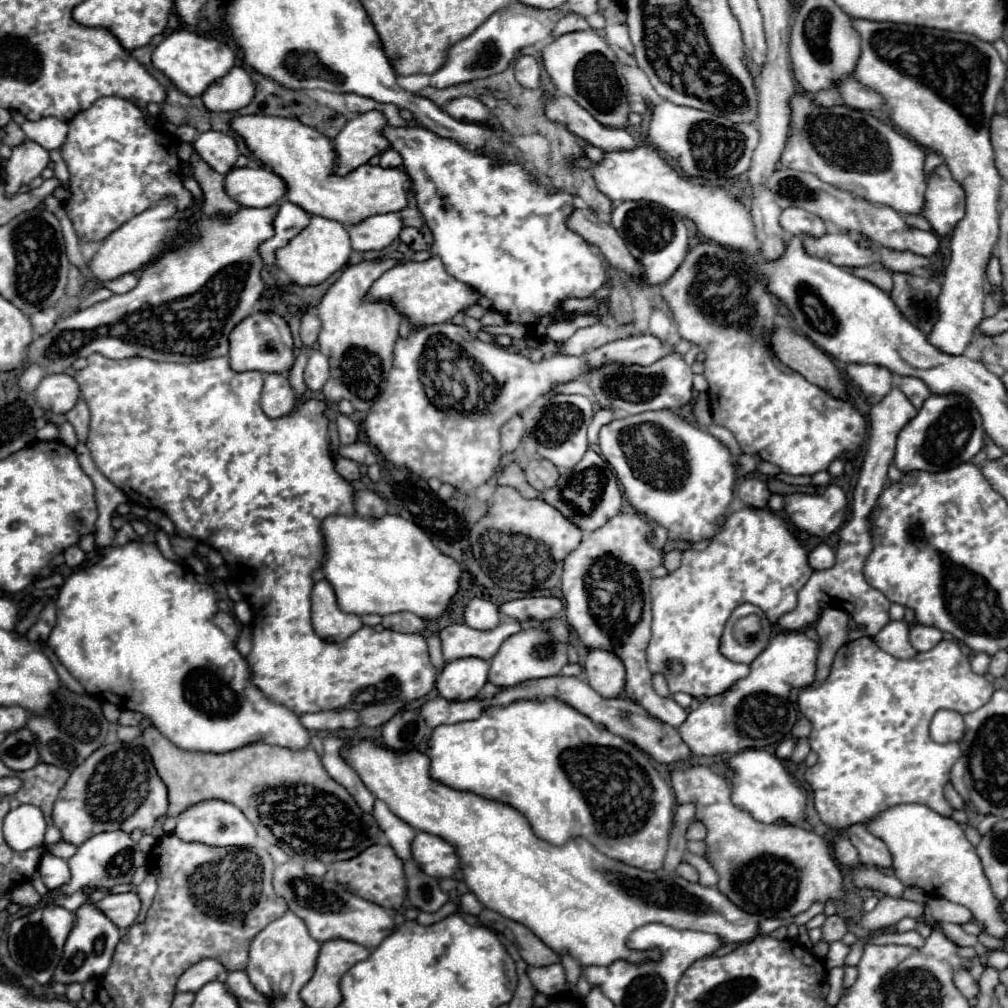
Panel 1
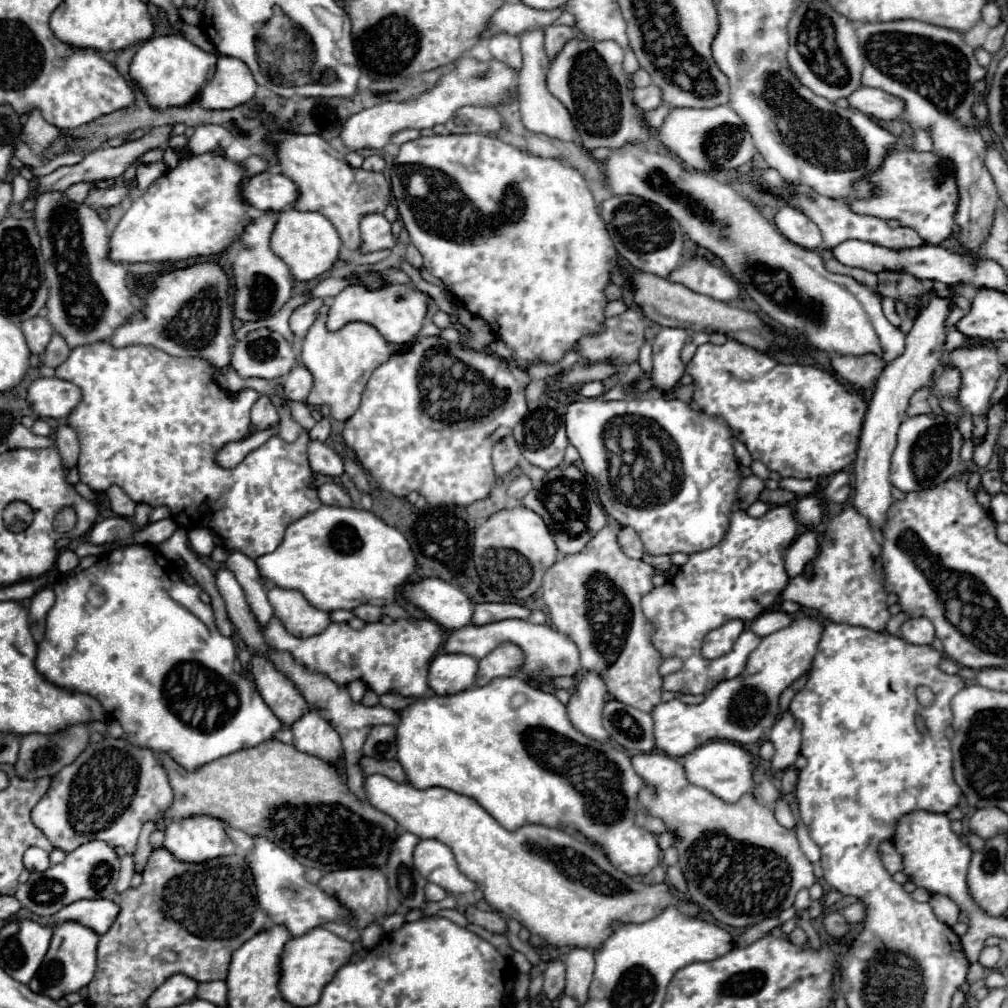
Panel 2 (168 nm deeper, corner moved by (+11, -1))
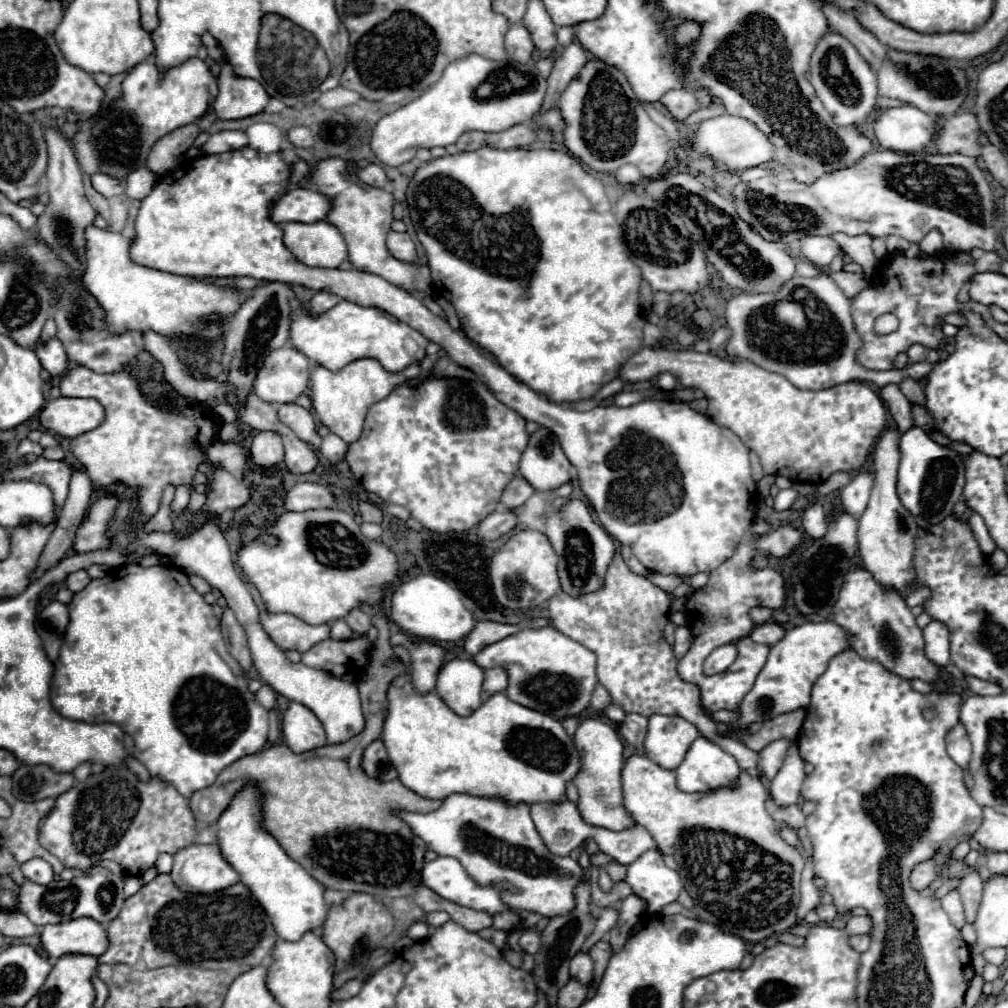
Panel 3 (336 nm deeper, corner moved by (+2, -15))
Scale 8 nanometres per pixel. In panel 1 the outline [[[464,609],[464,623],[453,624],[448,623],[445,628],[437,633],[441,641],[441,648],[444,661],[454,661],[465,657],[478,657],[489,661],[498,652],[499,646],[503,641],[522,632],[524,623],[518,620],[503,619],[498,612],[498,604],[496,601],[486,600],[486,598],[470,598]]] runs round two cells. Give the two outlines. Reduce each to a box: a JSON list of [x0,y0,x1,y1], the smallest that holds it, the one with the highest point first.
[[463,598,502,630],[437,619,524,661]]

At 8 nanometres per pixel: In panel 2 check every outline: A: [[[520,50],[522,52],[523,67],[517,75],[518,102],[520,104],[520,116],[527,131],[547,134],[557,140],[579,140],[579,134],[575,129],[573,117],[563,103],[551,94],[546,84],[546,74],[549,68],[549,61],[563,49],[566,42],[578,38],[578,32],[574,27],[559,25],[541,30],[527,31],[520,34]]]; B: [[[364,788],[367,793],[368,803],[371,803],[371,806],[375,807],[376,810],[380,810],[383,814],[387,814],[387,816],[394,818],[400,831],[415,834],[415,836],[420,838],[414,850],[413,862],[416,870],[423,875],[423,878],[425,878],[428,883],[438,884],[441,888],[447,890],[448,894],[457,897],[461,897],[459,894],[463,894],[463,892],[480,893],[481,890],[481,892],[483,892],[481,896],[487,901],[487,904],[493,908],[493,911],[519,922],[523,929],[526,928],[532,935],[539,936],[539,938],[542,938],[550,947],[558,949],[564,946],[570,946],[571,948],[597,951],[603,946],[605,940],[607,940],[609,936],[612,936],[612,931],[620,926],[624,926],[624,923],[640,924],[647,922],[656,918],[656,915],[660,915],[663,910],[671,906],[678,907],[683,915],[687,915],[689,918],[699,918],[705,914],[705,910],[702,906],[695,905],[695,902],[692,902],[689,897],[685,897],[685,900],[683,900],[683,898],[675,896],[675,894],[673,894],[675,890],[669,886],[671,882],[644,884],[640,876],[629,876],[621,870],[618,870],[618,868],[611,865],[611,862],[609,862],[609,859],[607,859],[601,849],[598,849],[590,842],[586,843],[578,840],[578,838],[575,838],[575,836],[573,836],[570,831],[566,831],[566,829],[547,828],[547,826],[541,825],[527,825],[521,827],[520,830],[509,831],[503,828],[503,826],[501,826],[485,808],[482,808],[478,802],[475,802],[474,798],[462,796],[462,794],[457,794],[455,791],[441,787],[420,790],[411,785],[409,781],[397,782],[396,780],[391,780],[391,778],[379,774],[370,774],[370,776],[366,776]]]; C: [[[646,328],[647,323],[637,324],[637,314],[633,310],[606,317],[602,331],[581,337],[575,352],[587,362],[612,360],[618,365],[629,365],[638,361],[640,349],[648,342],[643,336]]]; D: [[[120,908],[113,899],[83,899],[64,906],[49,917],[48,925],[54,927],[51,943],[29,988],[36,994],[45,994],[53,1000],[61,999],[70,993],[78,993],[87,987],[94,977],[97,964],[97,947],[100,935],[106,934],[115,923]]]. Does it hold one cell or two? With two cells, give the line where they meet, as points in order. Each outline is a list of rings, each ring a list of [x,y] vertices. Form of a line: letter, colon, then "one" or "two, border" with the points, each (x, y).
A: two, border (544, 29), (543, 46), (549, 59)
B: two, border (420, 839), (432, 838), (442, 841), (451, 850), (458, 869), (475, 885), (477, 891)
C: one
D: two, border (53, 926), (60, 921), (73, 920), (87, 925), (99, 935)

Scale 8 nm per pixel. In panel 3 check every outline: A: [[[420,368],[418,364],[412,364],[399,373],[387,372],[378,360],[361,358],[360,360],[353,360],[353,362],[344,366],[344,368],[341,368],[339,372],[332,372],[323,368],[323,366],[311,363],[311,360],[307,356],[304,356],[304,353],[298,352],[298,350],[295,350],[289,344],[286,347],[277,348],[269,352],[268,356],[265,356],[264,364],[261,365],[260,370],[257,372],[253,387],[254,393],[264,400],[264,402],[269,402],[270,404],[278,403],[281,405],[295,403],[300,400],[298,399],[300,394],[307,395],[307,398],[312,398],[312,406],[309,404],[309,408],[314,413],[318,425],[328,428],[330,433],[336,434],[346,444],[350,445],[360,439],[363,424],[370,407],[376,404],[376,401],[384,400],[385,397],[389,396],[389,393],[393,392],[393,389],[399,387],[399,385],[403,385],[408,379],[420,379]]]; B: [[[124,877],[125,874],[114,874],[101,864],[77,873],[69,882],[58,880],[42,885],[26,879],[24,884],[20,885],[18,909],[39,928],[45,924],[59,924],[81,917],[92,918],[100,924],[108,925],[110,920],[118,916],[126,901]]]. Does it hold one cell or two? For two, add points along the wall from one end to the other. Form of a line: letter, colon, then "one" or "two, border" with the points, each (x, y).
A: two, border (313, 364), (310, 368), (310, 386), (307, 394)
B: one

